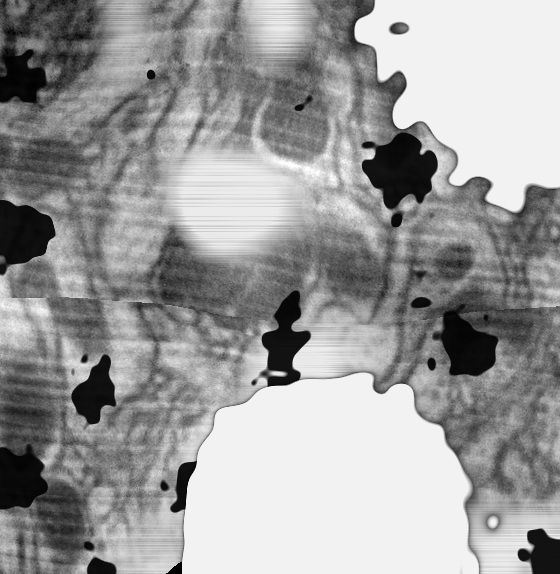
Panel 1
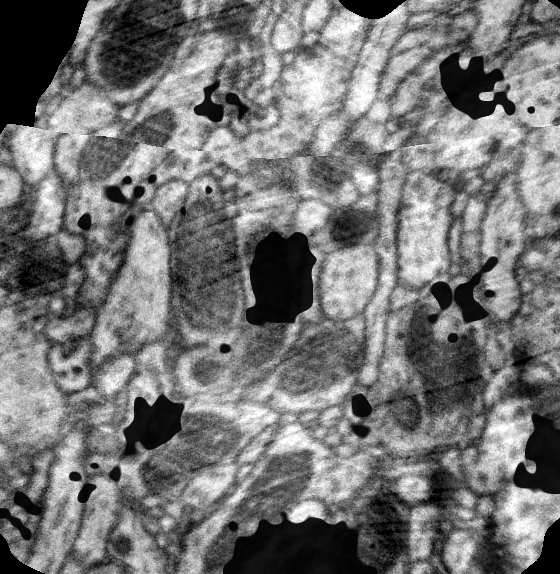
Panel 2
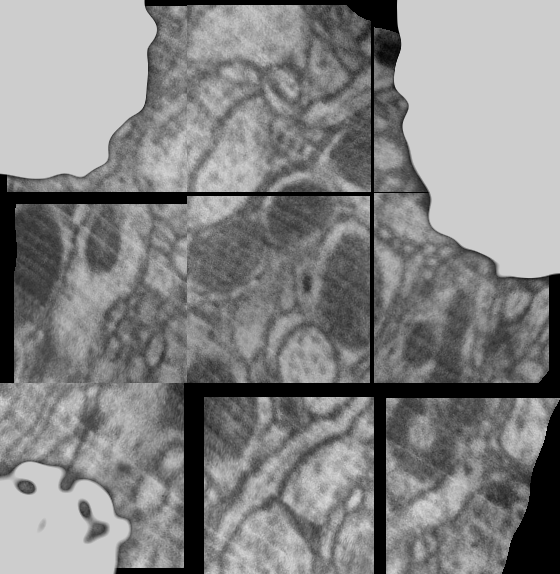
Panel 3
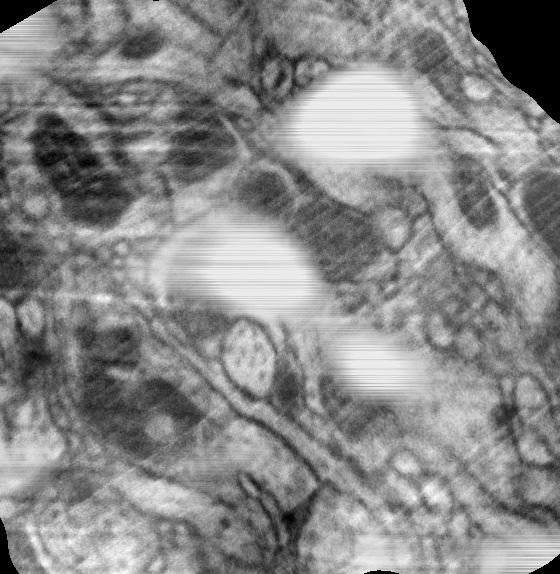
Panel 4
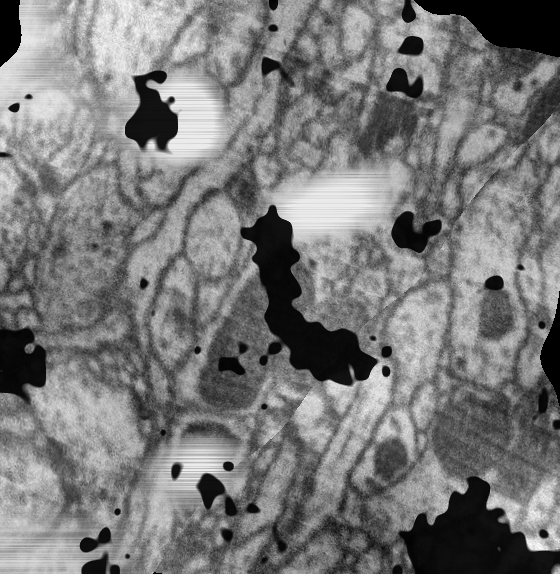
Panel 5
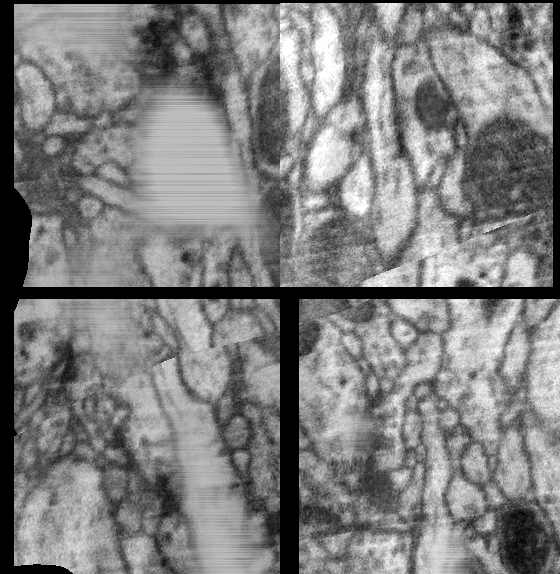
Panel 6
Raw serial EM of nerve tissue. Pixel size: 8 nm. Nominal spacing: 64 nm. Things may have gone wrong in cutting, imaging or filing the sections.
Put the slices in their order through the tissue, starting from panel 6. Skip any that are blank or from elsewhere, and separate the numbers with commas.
6, 5, 1, 2, 4, 3

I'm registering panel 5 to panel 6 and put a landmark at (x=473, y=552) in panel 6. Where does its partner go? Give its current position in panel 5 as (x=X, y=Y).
(x=507, y=93)

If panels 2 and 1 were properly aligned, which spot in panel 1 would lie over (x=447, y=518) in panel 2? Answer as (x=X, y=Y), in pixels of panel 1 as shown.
(x=541, y=211)

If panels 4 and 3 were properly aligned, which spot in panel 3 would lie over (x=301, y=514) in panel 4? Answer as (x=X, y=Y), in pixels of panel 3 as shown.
(x=304, y=527)

